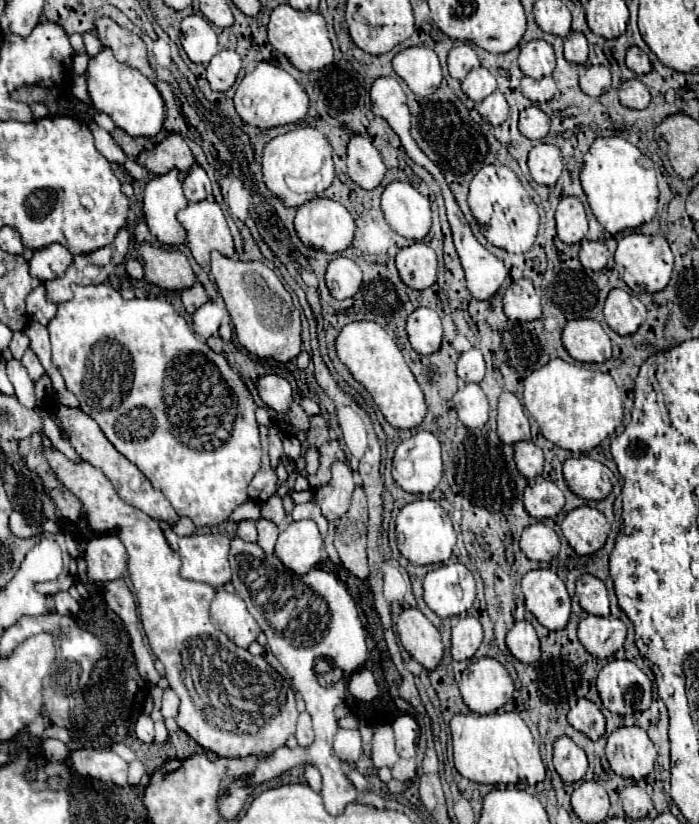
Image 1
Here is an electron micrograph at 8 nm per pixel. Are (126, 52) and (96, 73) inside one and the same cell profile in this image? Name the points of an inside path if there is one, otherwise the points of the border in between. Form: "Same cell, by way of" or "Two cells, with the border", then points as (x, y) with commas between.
Two cells, with the border (104, 47), (110, 48), (119, 62), (139, 70), (143, 76), (146, 76), (155, 85)

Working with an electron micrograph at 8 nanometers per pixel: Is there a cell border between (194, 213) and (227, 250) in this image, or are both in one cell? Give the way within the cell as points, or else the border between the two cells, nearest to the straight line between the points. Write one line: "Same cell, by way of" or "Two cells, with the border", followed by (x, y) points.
Same cell, by way of (206, 236)

